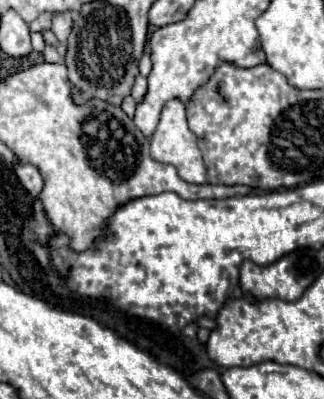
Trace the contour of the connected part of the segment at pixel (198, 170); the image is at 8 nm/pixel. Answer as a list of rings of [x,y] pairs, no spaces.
[[[170,99],[164,105],[162,115],[160,115],[160,123],[158,123],[158,127],[156,127],[154,135],[152,135],[152,141],[150,141],[150,155],[156,161],[172,163],[178,169],[178,175],[188,183],[192,183],[192,185],[206,183],[206,167],[204,167],[204,161],[202,161],[202,153],[200,153],[200,149],[196,145],[196,135],[188,129],[184,101]]]

